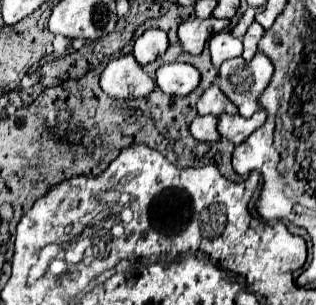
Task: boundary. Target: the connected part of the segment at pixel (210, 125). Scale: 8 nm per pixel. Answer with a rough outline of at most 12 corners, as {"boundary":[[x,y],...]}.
{"boundary":[[197,116],[191,134],[201,142],[217,142],[217,118]]}

